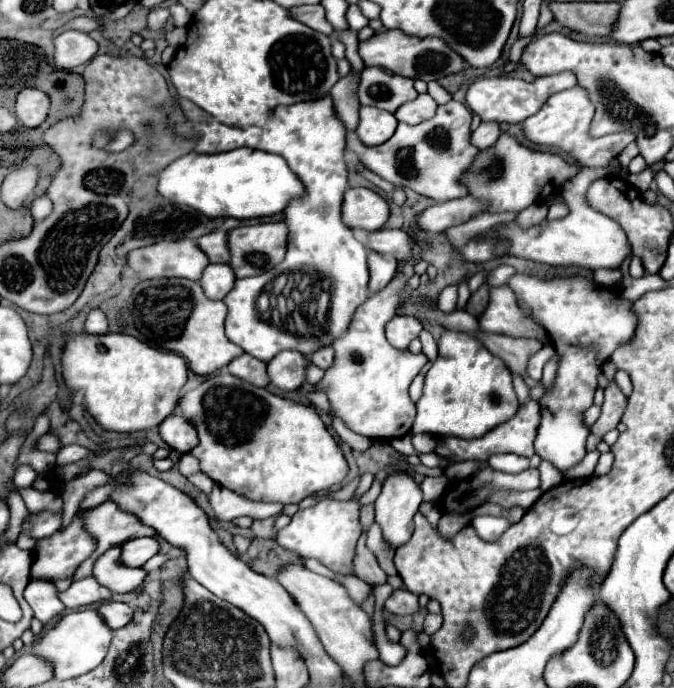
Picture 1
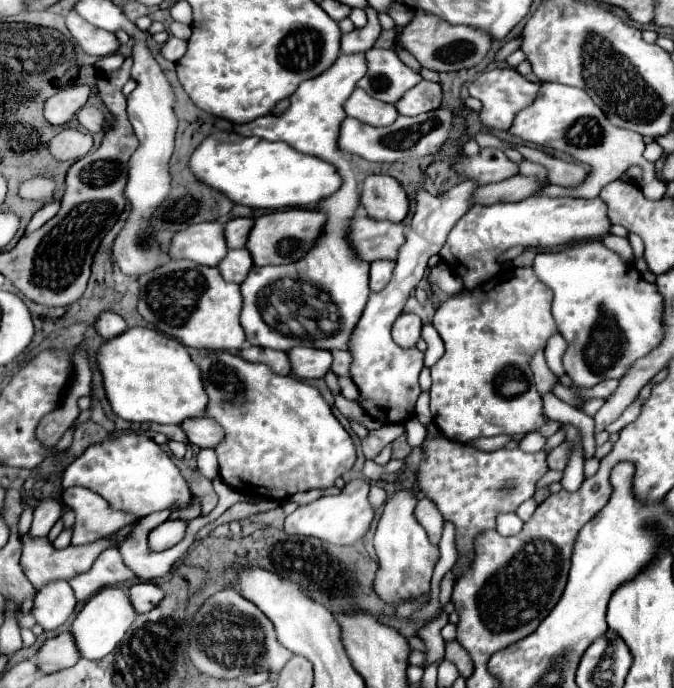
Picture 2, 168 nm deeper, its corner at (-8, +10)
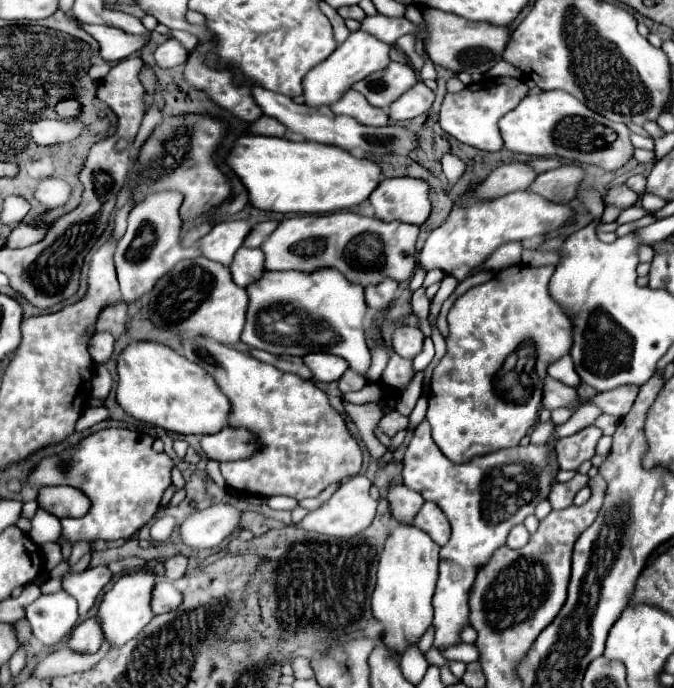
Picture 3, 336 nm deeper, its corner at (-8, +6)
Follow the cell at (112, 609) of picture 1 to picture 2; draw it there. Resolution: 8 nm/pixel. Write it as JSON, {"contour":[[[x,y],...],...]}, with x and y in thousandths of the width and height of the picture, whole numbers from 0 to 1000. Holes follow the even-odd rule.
{"contour":[[[203,847],[191,856],[191,862],[194,862],[194,876],[200,879],[203,891],[224,888],[242,871],[242,856],[230,847]]]}

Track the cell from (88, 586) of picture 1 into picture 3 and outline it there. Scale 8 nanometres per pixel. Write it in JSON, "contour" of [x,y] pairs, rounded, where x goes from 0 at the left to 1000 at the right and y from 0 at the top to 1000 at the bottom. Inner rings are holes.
{"contour":[[[132,824],[123,833],[108,833],[93,839],[93,856],[108,865],[117,876],[117,894],[126,894],[144,874],[144,865],[165,844],[165,830],[159,824]]]}

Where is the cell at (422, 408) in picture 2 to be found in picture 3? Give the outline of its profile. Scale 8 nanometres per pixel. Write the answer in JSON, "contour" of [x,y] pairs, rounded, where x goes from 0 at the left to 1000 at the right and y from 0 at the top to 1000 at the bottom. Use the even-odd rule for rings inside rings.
{"contour":[[[628,609],[601,656],[598,702],[625,717],[631,728],[642,728],[669,760],[669,783],[654,795],[651,844],[642,868],[645,882],[645,940],[654,943],[681,935],[681,914],[693,906],[696,856],[705,844],[711,821],[720,821],[731,801],[740,798],[755,769],[776,760],[794,734],[815,722],[815,676],[812,647],[755,650],[734,658],[702,664],[684,676],[666,670],[639,635],[639,618]]]}

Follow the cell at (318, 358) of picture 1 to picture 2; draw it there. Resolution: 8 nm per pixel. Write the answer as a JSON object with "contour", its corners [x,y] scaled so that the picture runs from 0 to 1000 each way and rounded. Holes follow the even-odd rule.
{"contour":[[[491,510],[494,513],[494,542],[500,548],[521,548],[518,536],[524,528],[524,519],[518,510]]]}

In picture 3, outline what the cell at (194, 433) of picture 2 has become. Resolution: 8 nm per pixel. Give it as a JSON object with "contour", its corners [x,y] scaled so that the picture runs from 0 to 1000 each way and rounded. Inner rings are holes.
{"contour":[[[331,621],[325,629],[298,635],[298,650],[310,667],[319,670],[349,670],[364,667],[378,658],[378,635],[364,624]]]}

